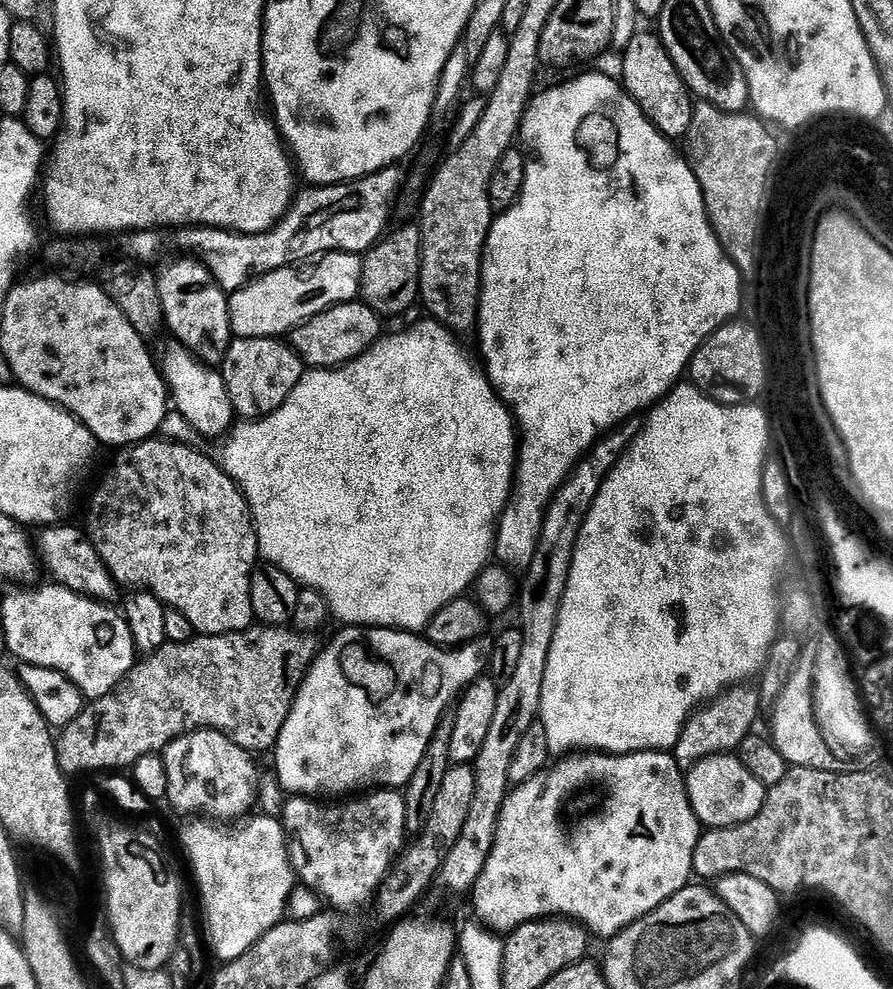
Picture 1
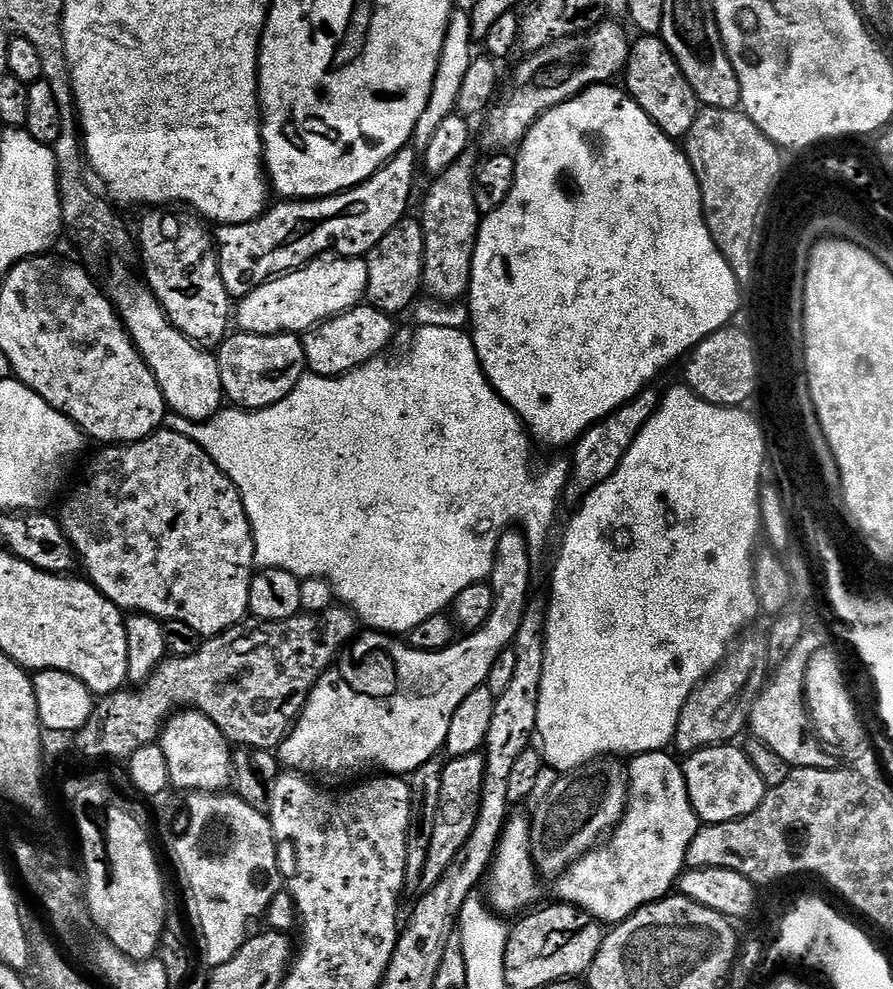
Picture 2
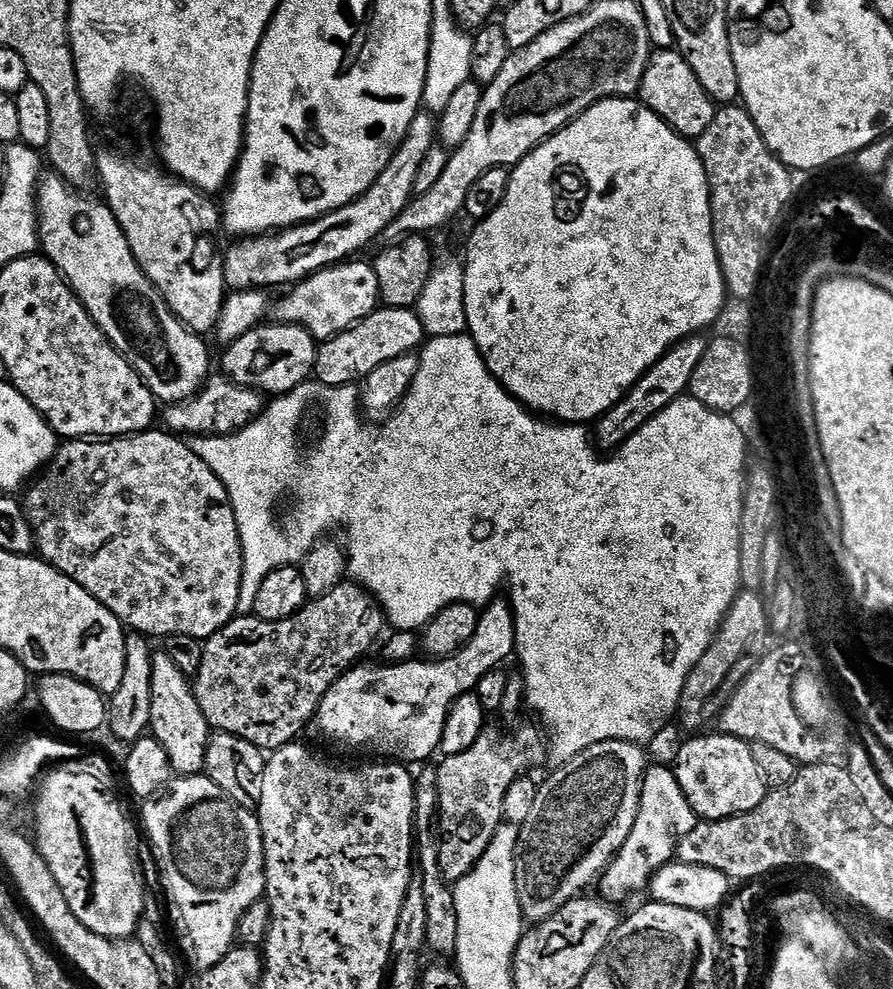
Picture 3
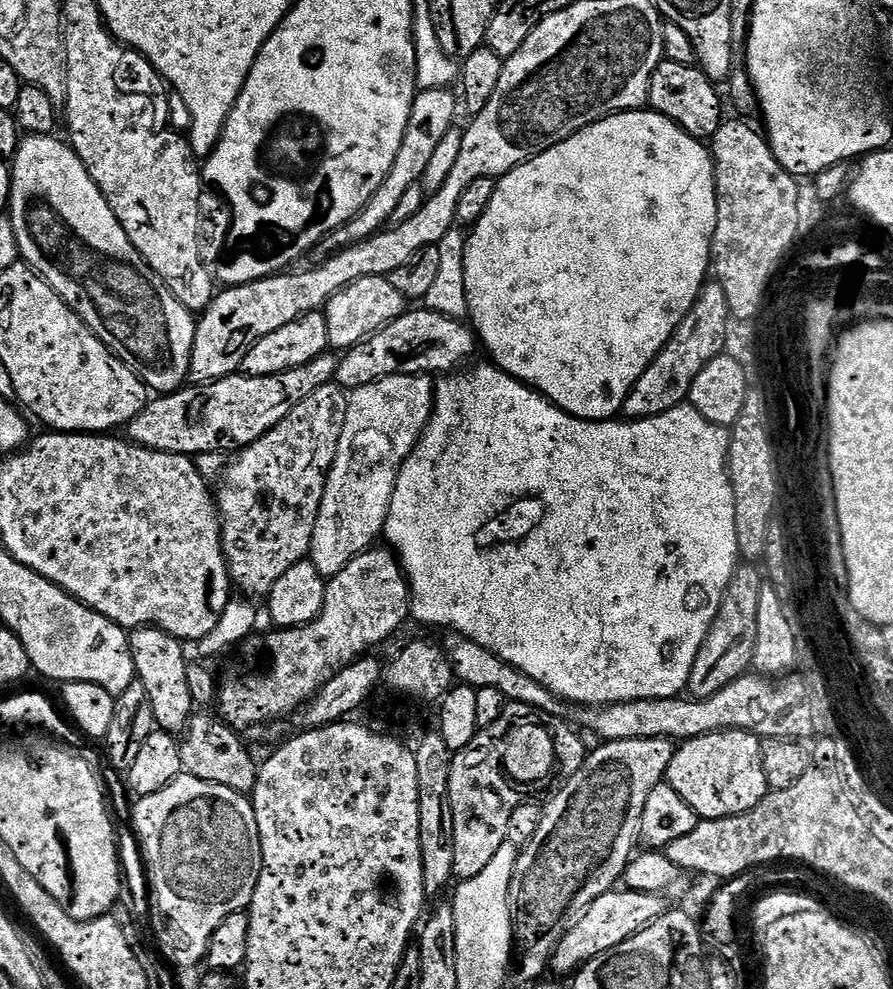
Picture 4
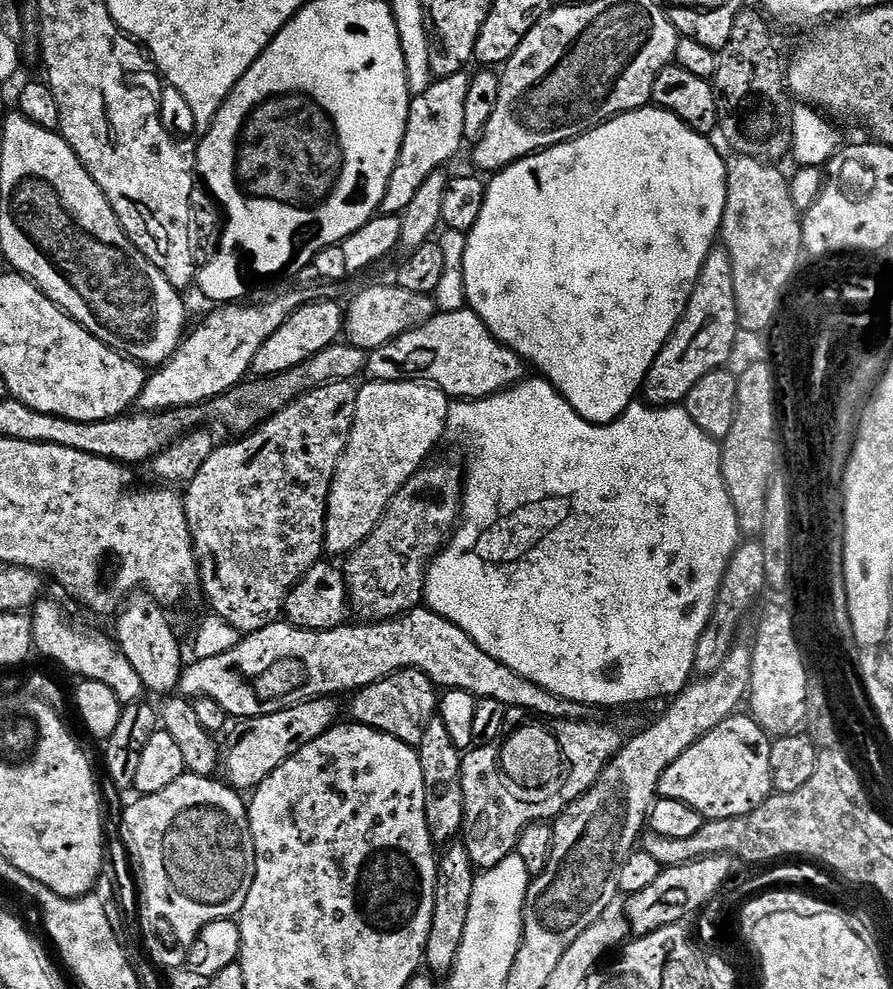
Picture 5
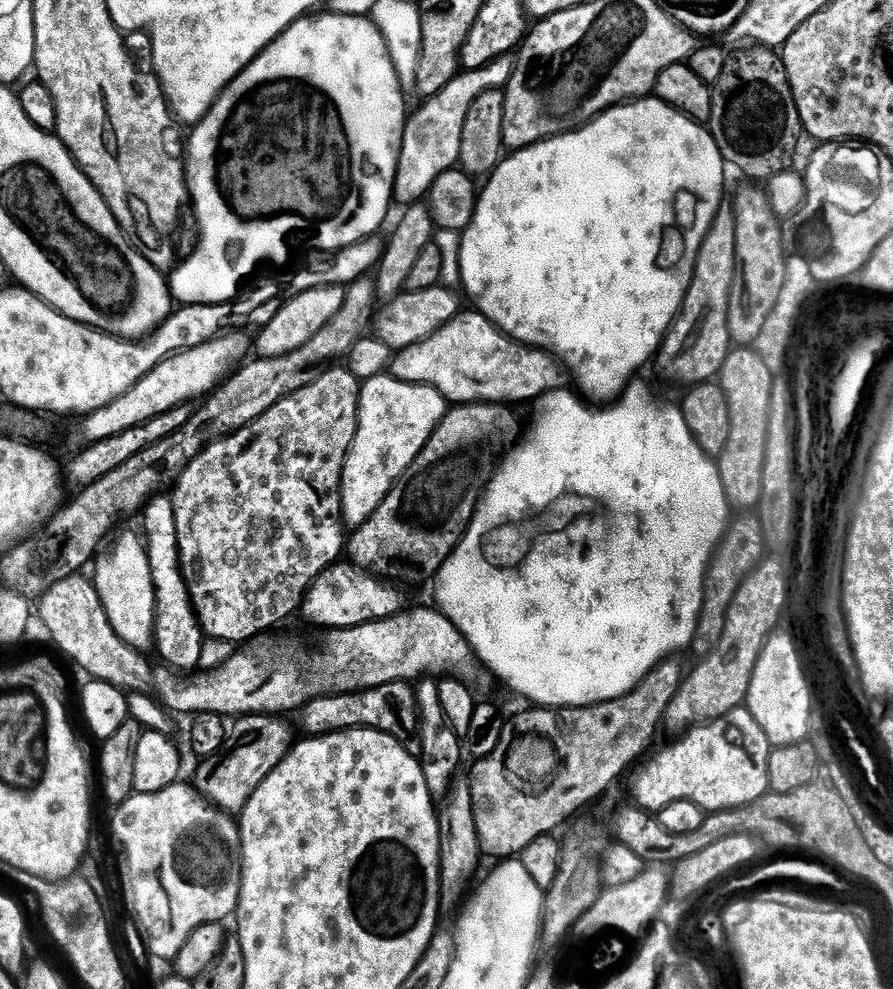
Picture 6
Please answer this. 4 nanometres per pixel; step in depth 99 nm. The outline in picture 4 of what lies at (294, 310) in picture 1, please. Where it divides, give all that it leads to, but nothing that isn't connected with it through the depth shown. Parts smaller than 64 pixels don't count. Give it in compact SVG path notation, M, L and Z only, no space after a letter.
M389 277L358 278L358 282L331 296L322 309L328 319L328 343L336 350L350 349L363 340L369 340L378 330L398 319L405 310L405 298L394 290Z

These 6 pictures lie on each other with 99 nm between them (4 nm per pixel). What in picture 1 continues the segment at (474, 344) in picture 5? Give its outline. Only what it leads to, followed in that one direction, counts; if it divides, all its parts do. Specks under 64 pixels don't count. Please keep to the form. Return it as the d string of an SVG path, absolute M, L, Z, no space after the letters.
M363 302L339 304L327 308L322 314L300 325L295 332L291 333L290 343L300 353L305 365L313 369L339 368L341 364L355 360L371 344L380 339L382 335L380 324L382 324L381 317Z

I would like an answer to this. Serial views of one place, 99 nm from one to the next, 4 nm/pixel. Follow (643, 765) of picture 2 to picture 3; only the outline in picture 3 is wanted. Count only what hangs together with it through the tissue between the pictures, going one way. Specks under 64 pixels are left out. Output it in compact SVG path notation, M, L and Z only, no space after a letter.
M649 767L644 773L642 798L638 818L634 822L634 830L630 838L622 846L620 853L612 859L612 863L604 869L599 881L599 895L609 902L624 900L635 892L640 892L653 883L654 877L667 864L673 863L676 847L680 840L698 823L696 811L686 802L686 794L682 794L682 786L678 782L675 771L671 767Z

